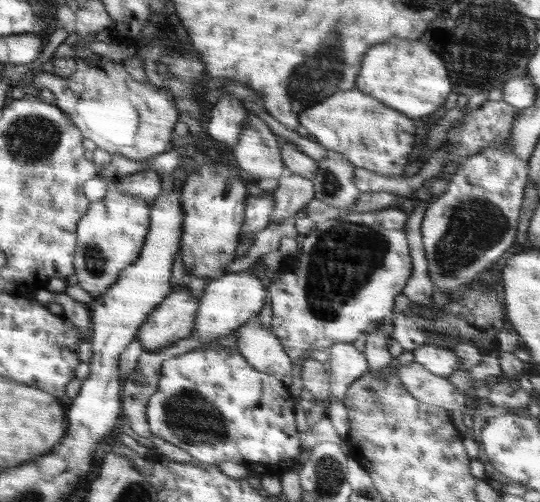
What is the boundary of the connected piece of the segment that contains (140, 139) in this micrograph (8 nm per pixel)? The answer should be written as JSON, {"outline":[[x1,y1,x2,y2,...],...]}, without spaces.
{"outline":[[92,53,88,59,75,61,76,72,68,79,59,78,55,72,50,74,35,71,30,74,27,84,51,90,56,97,58,107,70,116,74,126,84,138,91,140,97,148,111,155,121,155,129,160,149,160,171,150,174,126,179,115,167,91,152,86,149,80,144,83,137,82,125,71,123,63,115,63,106,56]]}

